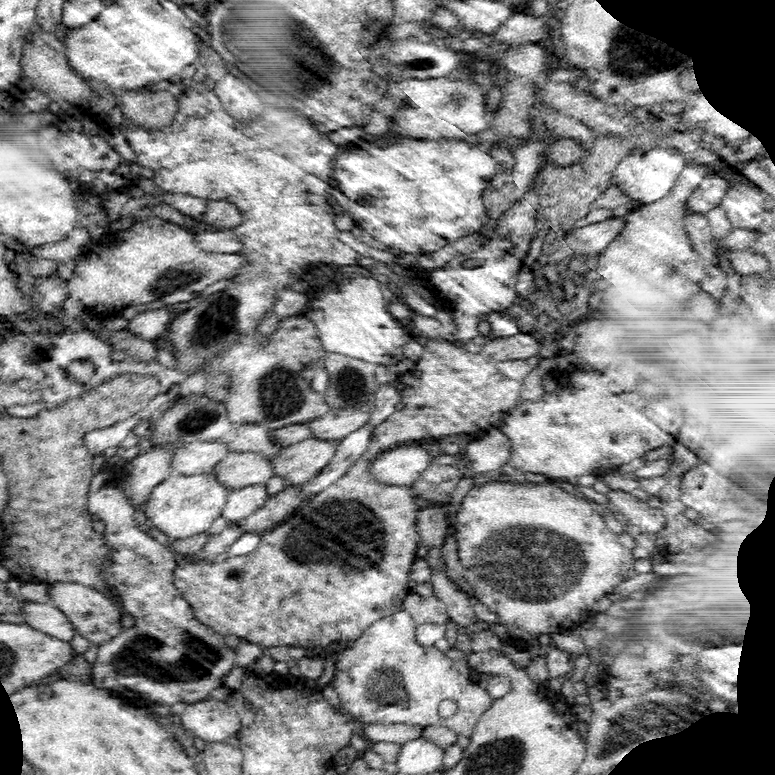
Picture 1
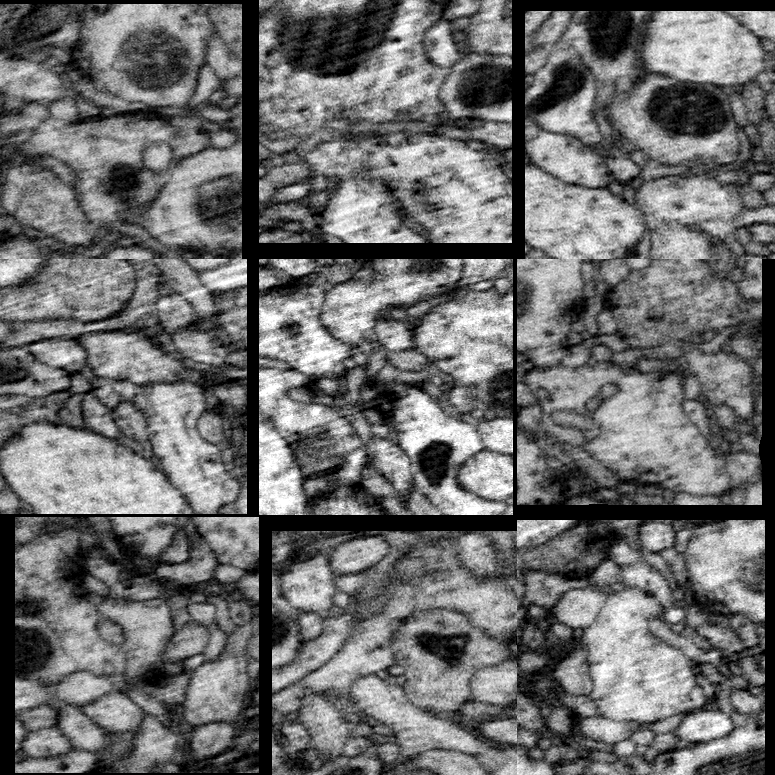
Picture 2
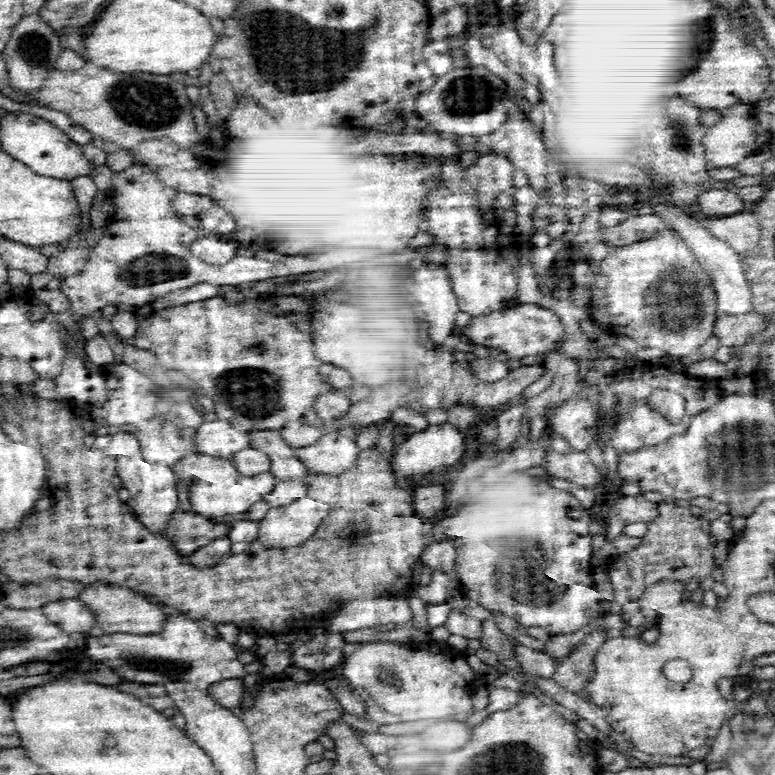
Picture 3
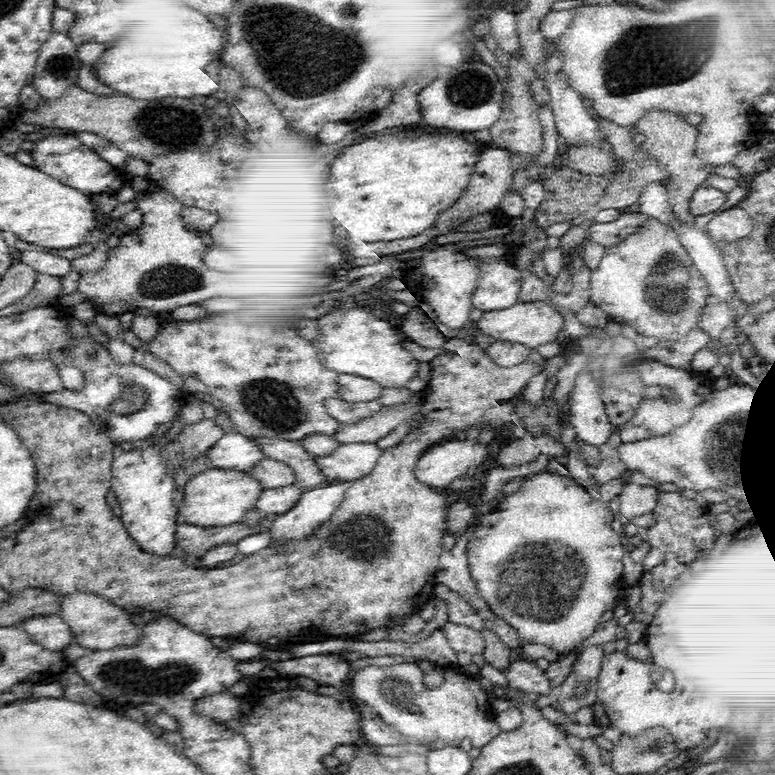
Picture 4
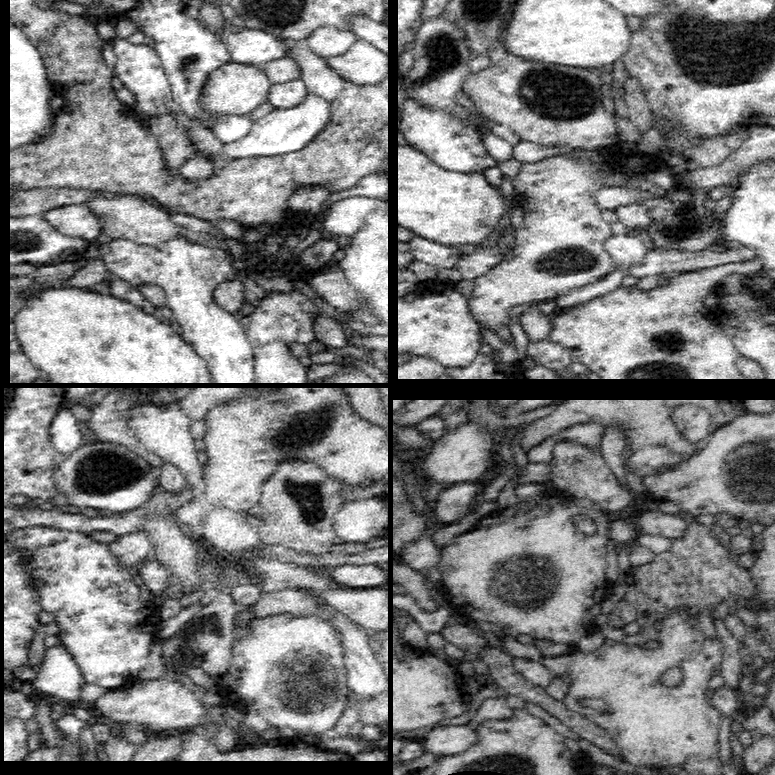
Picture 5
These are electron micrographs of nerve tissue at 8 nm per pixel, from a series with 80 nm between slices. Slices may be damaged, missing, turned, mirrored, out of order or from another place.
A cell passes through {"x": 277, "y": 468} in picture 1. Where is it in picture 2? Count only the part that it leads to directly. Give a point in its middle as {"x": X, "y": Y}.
{"x": 114, "y": 712}

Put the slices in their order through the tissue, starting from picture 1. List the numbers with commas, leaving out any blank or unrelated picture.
1, 4, 3, 5, 2

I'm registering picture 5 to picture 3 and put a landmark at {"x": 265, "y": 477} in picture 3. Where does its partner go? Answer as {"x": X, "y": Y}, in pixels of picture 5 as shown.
{"x": 288, "y": 87}

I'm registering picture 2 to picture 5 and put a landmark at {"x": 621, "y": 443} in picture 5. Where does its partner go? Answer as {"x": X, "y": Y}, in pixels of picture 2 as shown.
{"x": 82, "y": 176}

